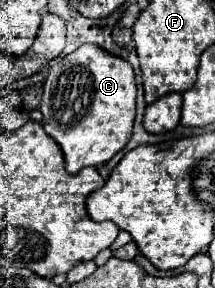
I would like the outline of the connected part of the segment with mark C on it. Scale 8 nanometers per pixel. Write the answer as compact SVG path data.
M84 44L52 64L40 104L42 126L58 142L70 174L86 166L100 166L120 152L132 134L136 110L136 82L132 66L98 46Z

